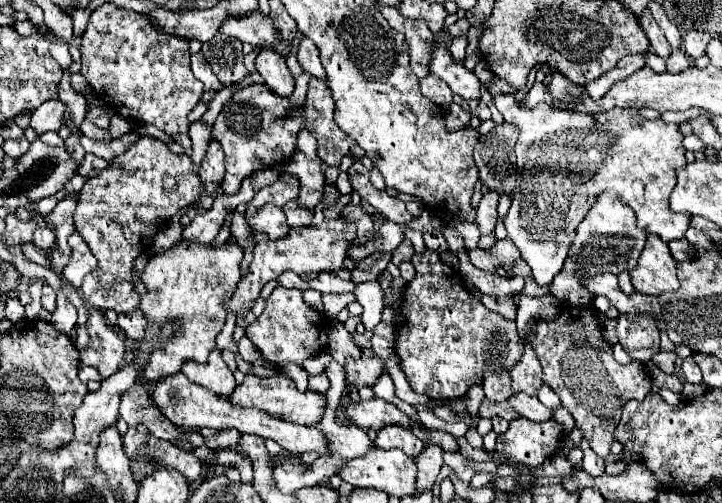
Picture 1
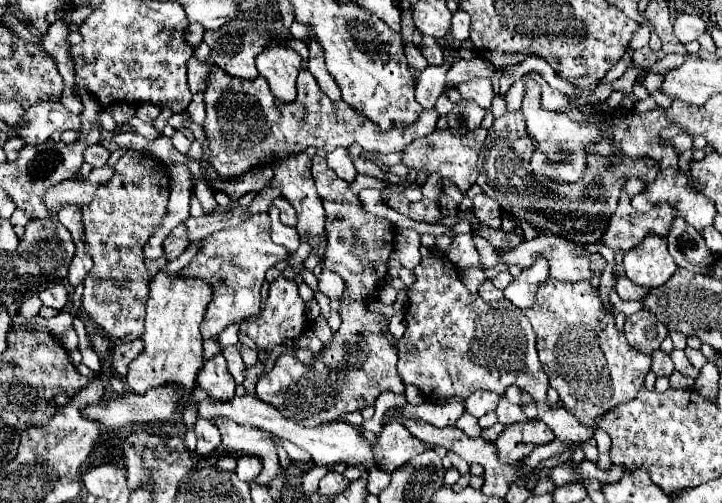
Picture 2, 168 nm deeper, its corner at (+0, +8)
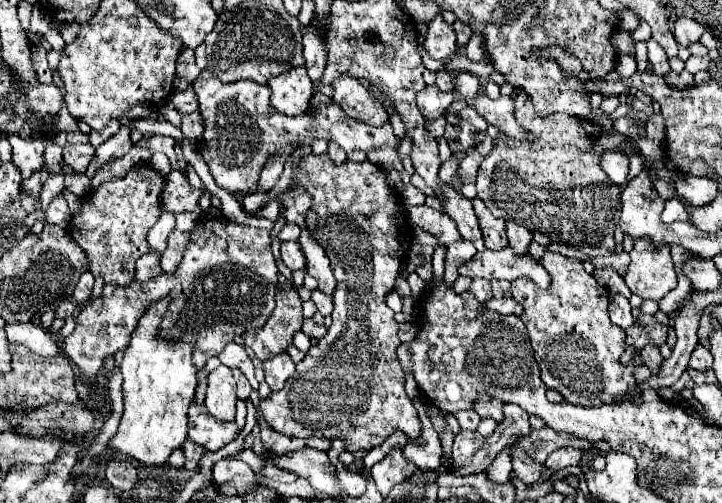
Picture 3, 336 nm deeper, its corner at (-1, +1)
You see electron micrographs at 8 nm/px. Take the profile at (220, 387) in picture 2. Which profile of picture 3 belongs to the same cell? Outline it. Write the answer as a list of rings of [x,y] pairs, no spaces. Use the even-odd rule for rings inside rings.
[[[220,365],[216,371],[208,375],[208,391],[206,391],[206,407],[220,421],[234,421],[236,417],[236,381],[232,371]]]

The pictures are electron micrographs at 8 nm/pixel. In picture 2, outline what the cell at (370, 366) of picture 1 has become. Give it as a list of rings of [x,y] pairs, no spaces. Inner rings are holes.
[[[323,152],[313,158],[311,172],[327,212],[325,232],[329,244],[323,266],[337,272],[347,284],[339,298],[343,322],[333,334],[331,346],[325,348],[321,356],[315,356],[311,368],[289,354],[281,354],[273,368],[259,376],[255,396],[279,408],[283,416],[315,426],[341,420],[347,412],[373,406],[375,398],[385,390],[403,394],[405,384],[397,374],[397,348],[393,346],[395,338],[387,330],[387,318],[367,308],[367,302],[375,298],[375,290],[387,274],[387,260],[393,252],[393,226],[385,218],[377,218],[363,210],[359,196],[327,166]]]

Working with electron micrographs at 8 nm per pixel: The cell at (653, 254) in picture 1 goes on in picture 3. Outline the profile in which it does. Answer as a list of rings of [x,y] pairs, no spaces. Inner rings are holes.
[[[636,239],[630,251],[630,265],[624,273],[628,289],[642,299],[660,301],[676,287],[676,271],[670,257],[670,247],[656,247],[652,239]]]

